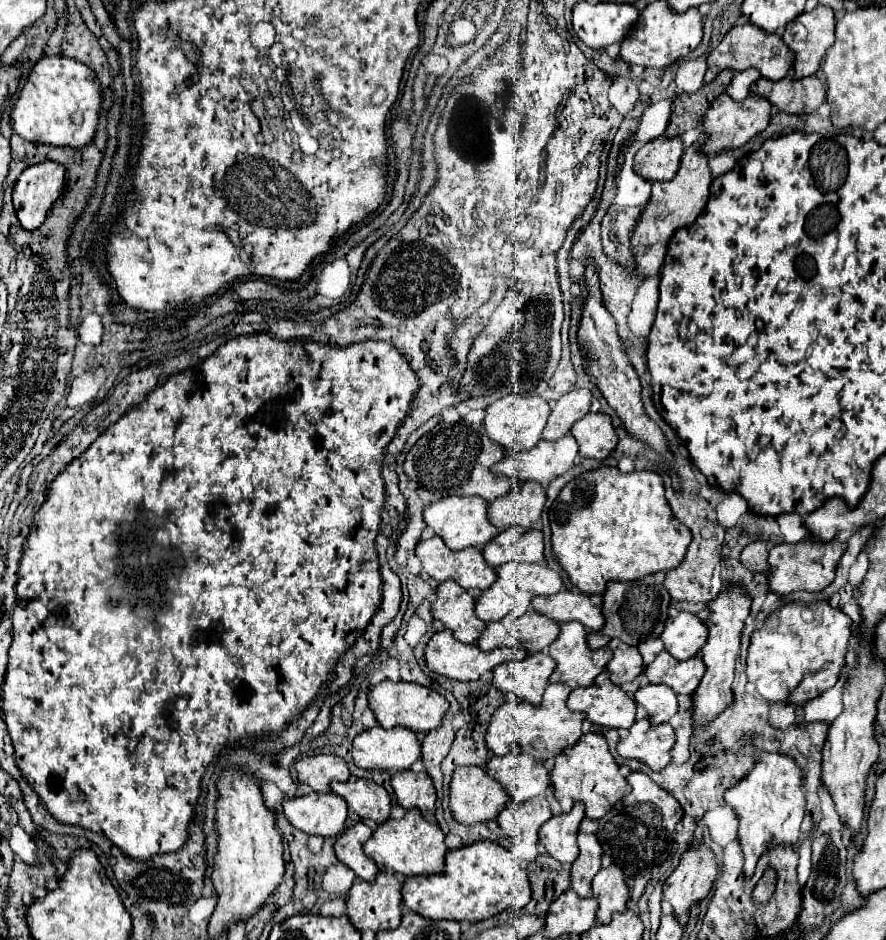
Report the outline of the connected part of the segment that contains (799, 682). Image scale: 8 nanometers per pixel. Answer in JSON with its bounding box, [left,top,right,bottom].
[748,602,852,706]

